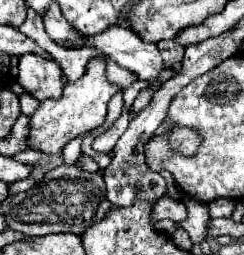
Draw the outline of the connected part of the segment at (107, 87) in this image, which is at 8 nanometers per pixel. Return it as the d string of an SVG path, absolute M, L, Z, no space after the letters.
M94 56L90 58L90 64L86 66L86 72L76 82L66 82L62 96L58 100L42 100L38 110L30 116L30 146L38 148L48 154L60 152L72 138L76 138L82 132L100 128L106 120L106 106L110 98L120 92L122 88L118 84L108 82L106 78L106 56Z

